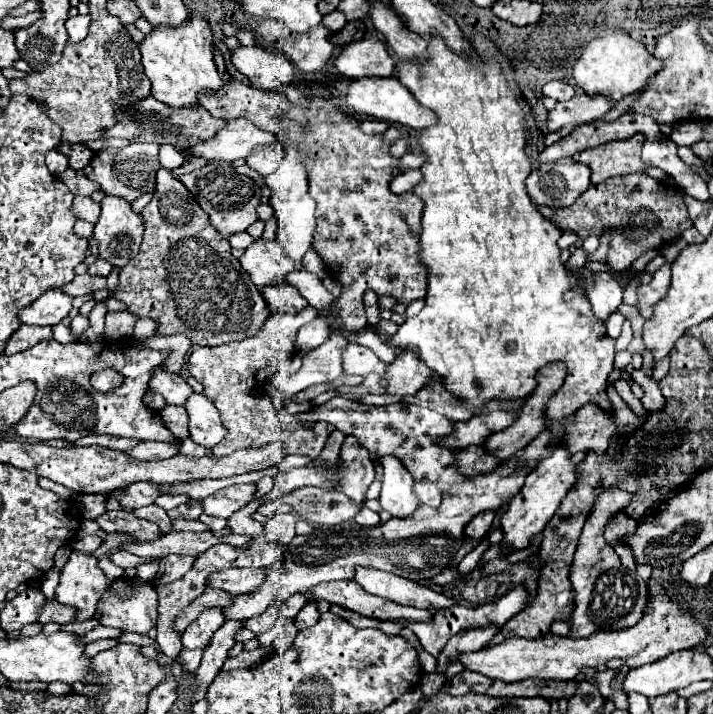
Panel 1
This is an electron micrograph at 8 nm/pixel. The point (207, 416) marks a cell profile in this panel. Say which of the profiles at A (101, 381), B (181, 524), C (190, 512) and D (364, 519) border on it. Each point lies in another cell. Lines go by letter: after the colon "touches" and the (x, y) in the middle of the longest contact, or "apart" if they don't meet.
A: apart
B: apart
C: apart
D: apart

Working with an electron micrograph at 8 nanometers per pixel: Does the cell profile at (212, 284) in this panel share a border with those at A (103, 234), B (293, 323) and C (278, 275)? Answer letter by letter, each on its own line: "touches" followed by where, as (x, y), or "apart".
A: touches (139, 245)
B: touches (235, 341)
C: touches (248, 276)

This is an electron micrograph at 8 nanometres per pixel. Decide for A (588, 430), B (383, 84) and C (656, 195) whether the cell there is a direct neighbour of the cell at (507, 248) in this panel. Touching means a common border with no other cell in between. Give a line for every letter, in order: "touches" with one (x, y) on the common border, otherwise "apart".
A: touches (597, 405)
B: touches (419, 103)
C: touches (554, 226)

